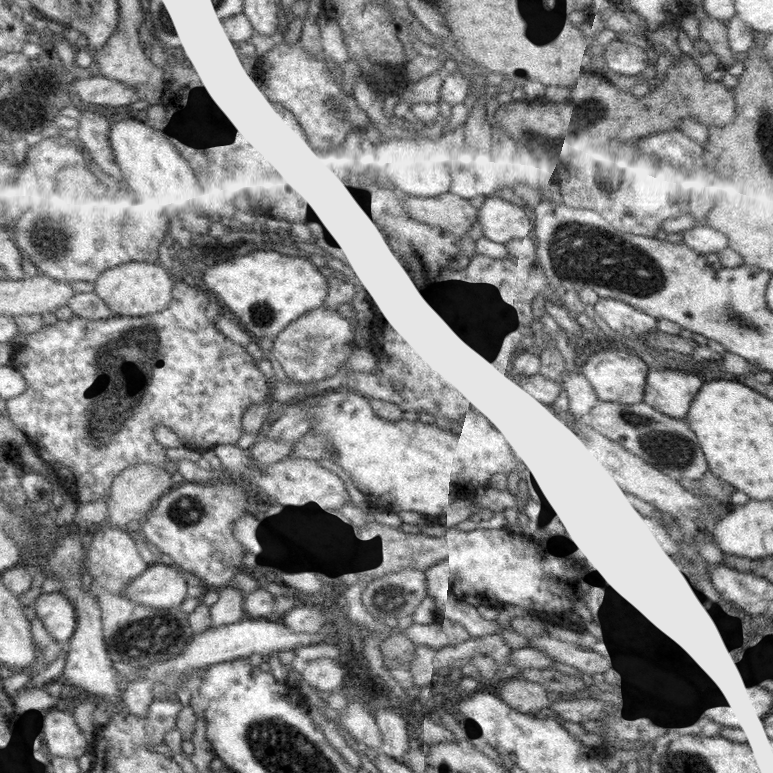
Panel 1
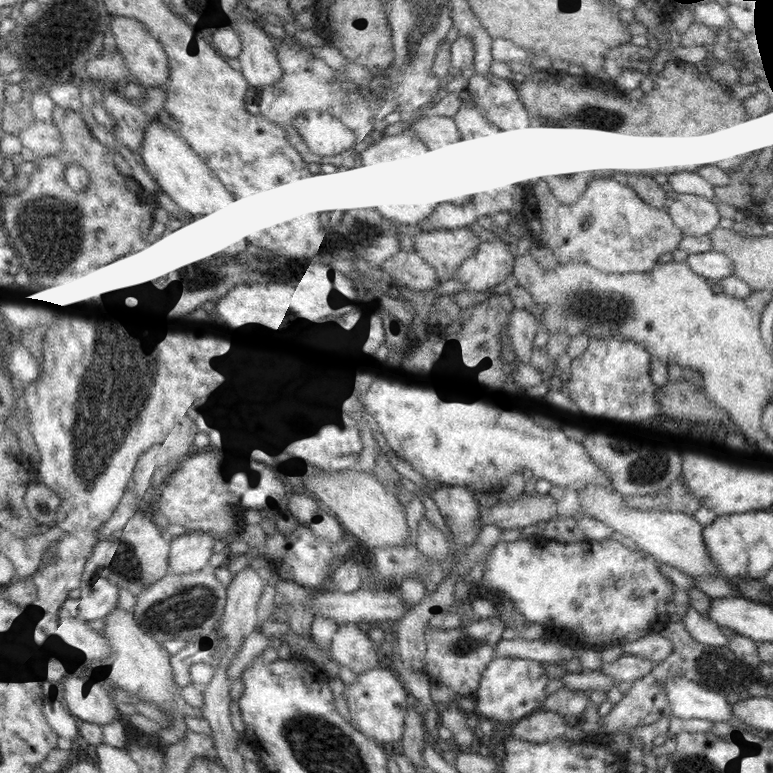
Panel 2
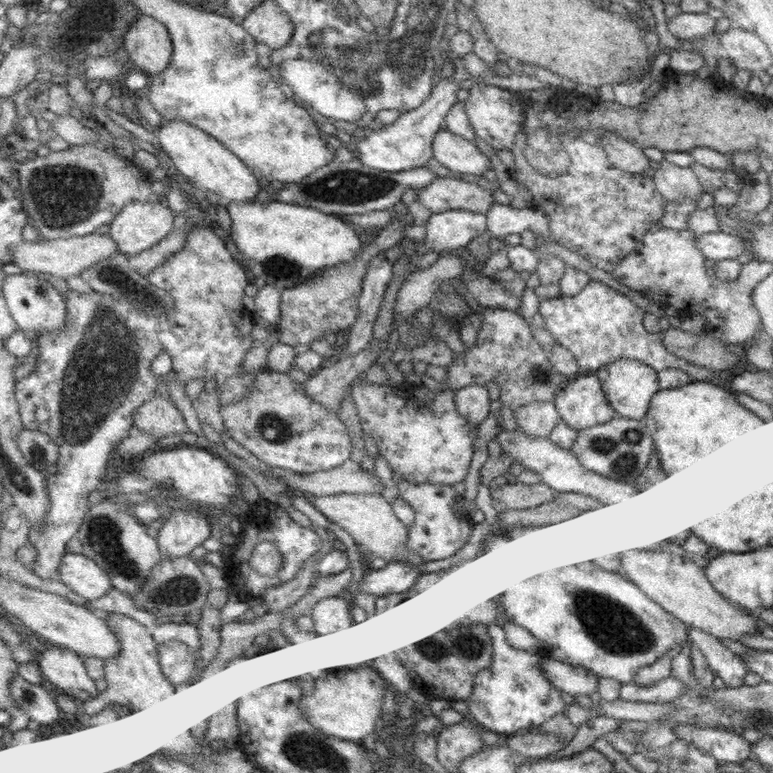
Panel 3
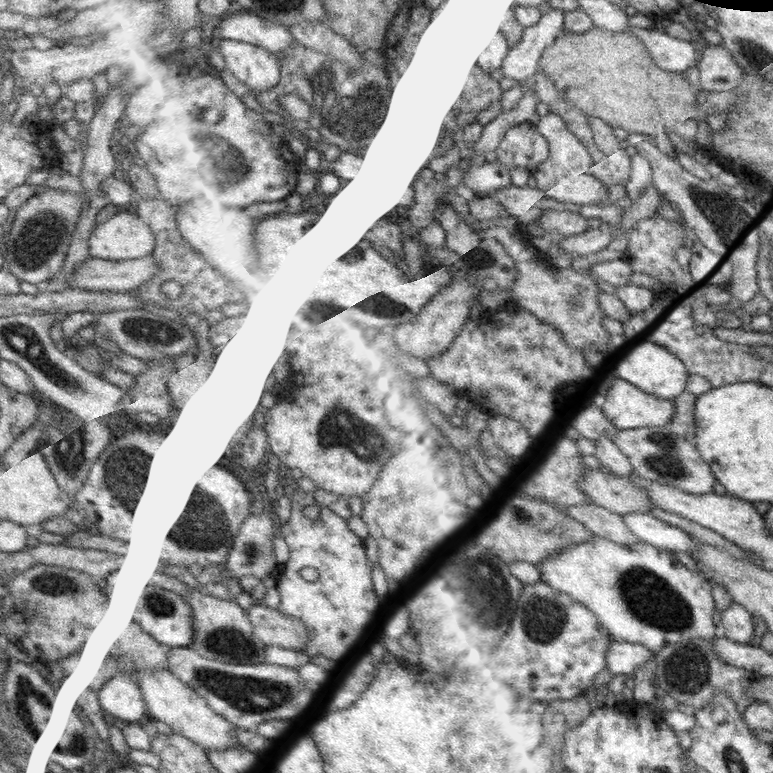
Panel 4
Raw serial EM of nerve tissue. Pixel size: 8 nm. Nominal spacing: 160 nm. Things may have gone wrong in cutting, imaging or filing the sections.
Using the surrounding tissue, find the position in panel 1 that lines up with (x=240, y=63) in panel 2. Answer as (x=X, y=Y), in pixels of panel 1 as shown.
(x=253, y=43)

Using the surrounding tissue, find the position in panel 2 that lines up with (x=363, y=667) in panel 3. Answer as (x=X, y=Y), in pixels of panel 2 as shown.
(x=377, y=664)

